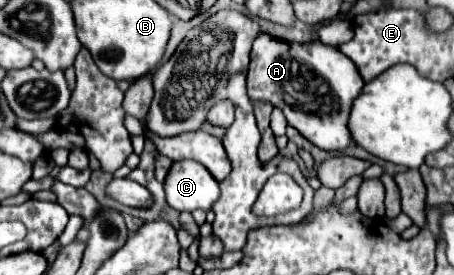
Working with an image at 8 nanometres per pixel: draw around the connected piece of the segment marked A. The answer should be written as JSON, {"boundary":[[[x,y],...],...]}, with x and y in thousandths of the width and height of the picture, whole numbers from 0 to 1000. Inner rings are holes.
{"boundary":[[[586,120],[568,127],[559,149],[546,251],[551,360],[621,396],[634,455],[656,469],[665,498],[705,542],[762,542],[775,520],[762,447],[771,382],[797,316],[802,295],[784,236],[762,200],[753,200],[744,171],[727,171],[705,149],[634,156]]]}

